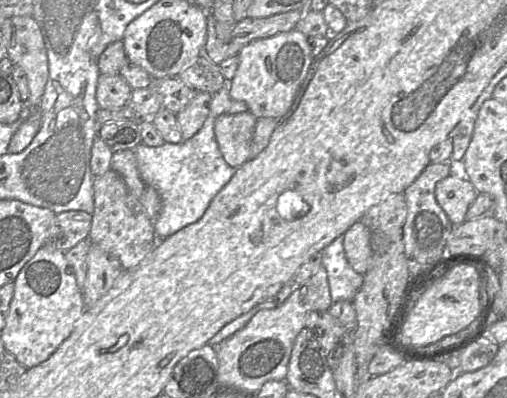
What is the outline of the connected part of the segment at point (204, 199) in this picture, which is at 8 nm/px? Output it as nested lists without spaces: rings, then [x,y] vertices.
[[[228,83],[212,95],[209,115],[202,128],[192,138],[177,144],[164,141],[159,147],[149,147],[140,143],[133,149],[141,179],[147,186],[153,187],[161,198],[161,210],[154,220],[154,231],[158,239],[165,239],[197,222],[212,199],[230,181],[236,169],[223,159],[215,138],[214,123],[222,114],[246,111],[246,103],[230,97]]]

